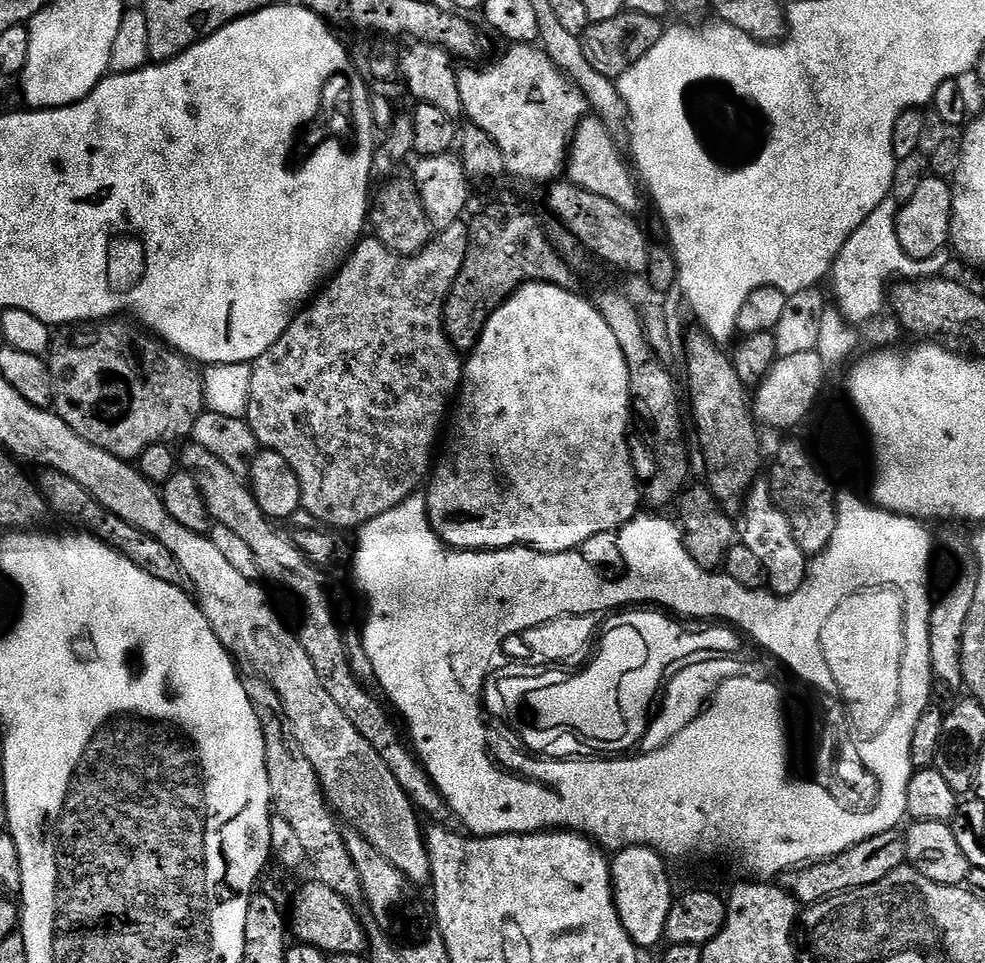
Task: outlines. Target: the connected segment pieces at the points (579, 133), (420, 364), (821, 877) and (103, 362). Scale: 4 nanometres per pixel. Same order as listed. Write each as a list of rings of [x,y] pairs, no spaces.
[[[592,114],[578,126],[568,154],[567,179],[579,188],[590,190],[590,194],[599,194],[600,197],[607,198],[609,202],[614,202],[614,206],[618,206],[623,212],[639,213],[638,210],[643,206],[644,200],[640,197],[641,185],[638,183],[637,173],[630,167],[626,156],[624,161],[624,156],[620,153],[611,130],[604,124],[607,123],[601,117]]]
[[[467,223],[452,224],[413,256],[400,256],[396,252],[391,252],[381,240],[375,238],[361,239],[352,249],[351,256],[340,265],[335,275],[327,281],[323,291],[311,301],[310,306],[297,312],[296,319],[290,322],[282,338],[278,338],[278,342],[274,342],[274,346],[270,346],[270,350],[259,356],[252,364],[247,424],[252,428],[254,438],[261,449],[282,454],[282,458],[290,462],[294,474],[300,479],[300,503],[303,511],[308,511],[314,519],[321,520],[319,523],[329,529],[363,528],[366,522],[378,518],[378,514],[386,514],[386,510],[394,510],[394,506],[398,506],[406,498],[417,495],[433,471],[434,453],[437,451],[436,439],[440,436],[444,415],[447,412],[449,415],[450,405],[459,393],[464,379],[464,360],[444,330],[444,305],[447,304],[448,295],[451,294],[454,282],[466,262],[469,231]]]
[[[893,830],[874,834],[874,838],[866,838],[850,850],[842,850],[842,854],[832,856],[829,860],[818,860],[807,866],[801,866],[785,871],[779,877],[778,883],[796,897],[801,905],[811,906],[822,900],[828,900],[851,888],[874,886],[874,882],[882,882],[886,874],[905,867],[908,858],[907,835],[903,831]]]
[[[109,318],[99,322],[89,322],[68,326],[63,329],[64,332],[55,337],[52,341],[52,347],[46,353],[46,361],[52,372],[53,382],[55,384],[54,411],[57,416],[61,416],[66,423],[71,426],[79,436],[86,438],[94,446],[114,454],[120,460],[129,462],[139,461],[140,455],[150,446],[155,444],[175,445],[175,440],[180,440],[183,436],[191,437],[195,430],[195,424],[201,415],[206,412],[206,401],[204,398],[204,378],[201,369],[197,367],[188,357],[177,352],[175,348],[169,348],[163,340],[157,338],[153,333],[145,330],[139,323],[133,322],[128,318]]]

